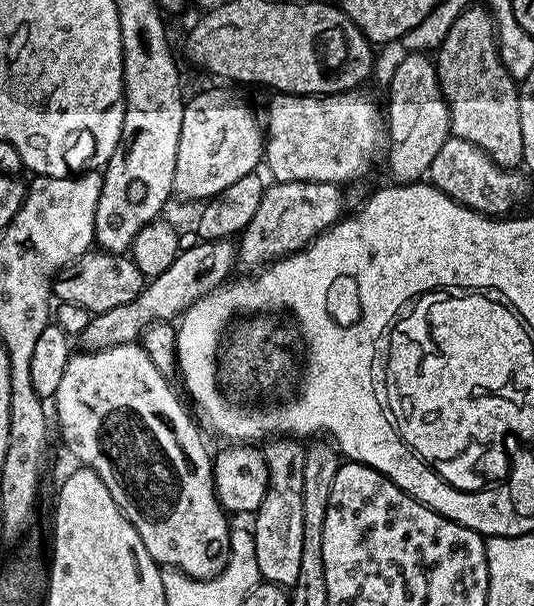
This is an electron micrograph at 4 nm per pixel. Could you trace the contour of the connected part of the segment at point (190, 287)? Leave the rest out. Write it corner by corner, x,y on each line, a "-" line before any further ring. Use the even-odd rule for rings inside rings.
234,239
200,240
199,244
189,250
179,251
177,258
173,258
173,266
169,266
165,274
150,277
143,291
137,294
137,298
133,298
133,302
125,302
125,306
113,306
113,310
92,315
81,337
82,351
100,352
113,346
136,343
153,322
174,321
195,300
228,283
233,274
231,270
236,266
237,244

